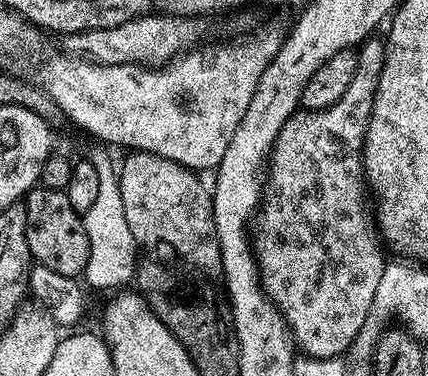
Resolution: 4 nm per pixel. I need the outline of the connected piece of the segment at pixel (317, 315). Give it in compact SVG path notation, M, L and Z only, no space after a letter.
M374 40L363 41L357 50L356 75L352 79L352 83L348 83L348 91L344 91L344 95L340 95L340 99L336 99L336 103L332 103L326 109L311 109L294 113L286 120L284 127L280 127L280 131L274 139L274 145L270 148L268 168L265 170L264 184L260 189L260 200L252 217L252 254L257 262L260 286L267 300L282 314L293 344L299 350L302 348L301 352L307 357L341 358L349 350L351 343L356 339L356 335L360 335L360 327L364 327L364 319L368 319L368 311L372 307L372 299L376 295L376 286L380 284L380 275L384 275L388 264L387 258L382 258L384 245L372 224L371 212L369 215L366 211L368 189L364 184L362 172L362 144L366 138L366 128L370 122L372 103L376 99L376 87L380 83L380 71L384 67L384 59L386 58L385 40Z

